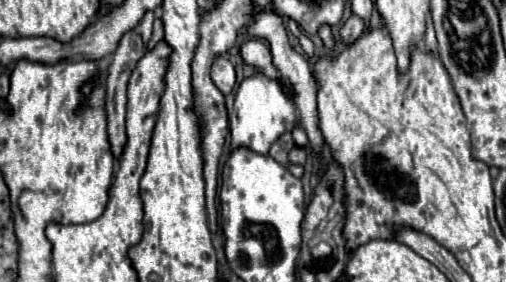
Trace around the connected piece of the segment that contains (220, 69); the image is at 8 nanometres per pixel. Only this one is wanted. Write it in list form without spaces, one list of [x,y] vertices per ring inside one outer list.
[[[218,56],[214,60],[214,64],[212,64],[212,80],[220,88],[222,94],[228,94],[236,84],[236,74],[234,74],[232,62],[222,58],[222,56]]]

